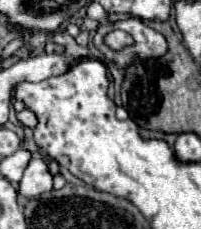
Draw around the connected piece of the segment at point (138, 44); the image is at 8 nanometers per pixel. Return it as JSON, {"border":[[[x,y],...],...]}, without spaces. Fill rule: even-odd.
{"border":[[[129,18],[129,20],[117,21],[115,23],[105,22],[105,24],[101,24],[99,30],[97,30],[97,34],[95,34],[95,46],[99,50],[103,50],[105,52],[105,58],[107,60],[113,60],[121,70],[135,56],[137,58],[155,58],[155,56],[165,54],[165,50],[167,50],[165,38],[157,30],[153,30],[147,24],[143,24],[139,18]],[[113,29],[123,30],[123,32],[131,34],[131,38],[133,38],[133,44],[131,46],[125,46],[117,54],[111,54],[113,50],[105,44],[105,36]]]}

